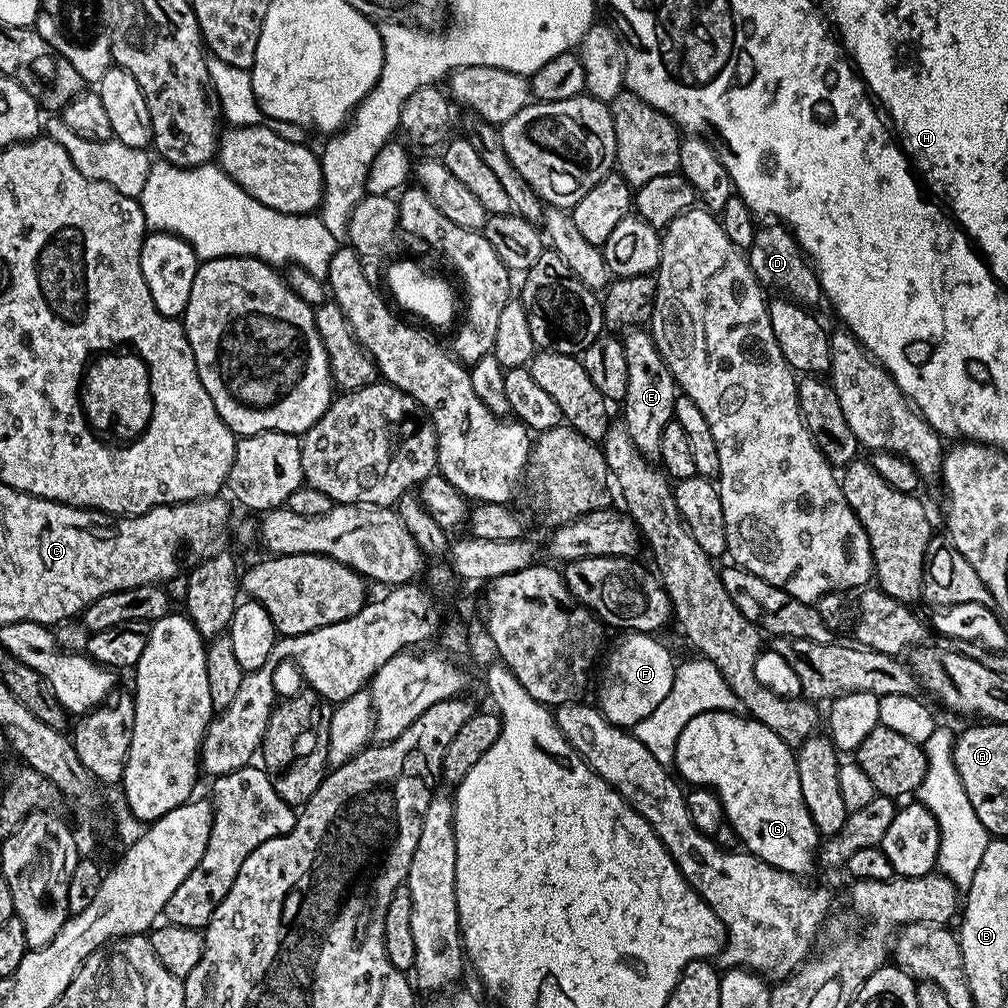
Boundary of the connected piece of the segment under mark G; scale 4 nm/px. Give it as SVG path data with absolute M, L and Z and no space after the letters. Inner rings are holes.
M703 712L686 722L686 730L682 730L678 738L674 768L685 785L711 788L718 794L724 807L725 821L732 825L741 845L749 853L778 870L801 878L807 877L806 874L812 867L817 867L817 851L822 837L806 810L806 802L802 802L802 786L798 786L798 770L793 749L786 742L782 742L782 738L774 734L774 730L744 714Z

